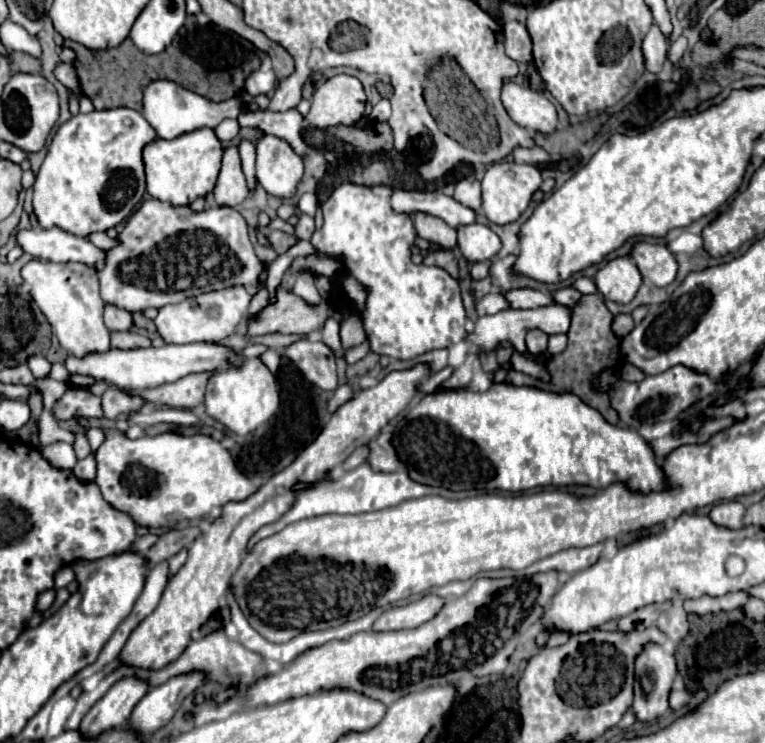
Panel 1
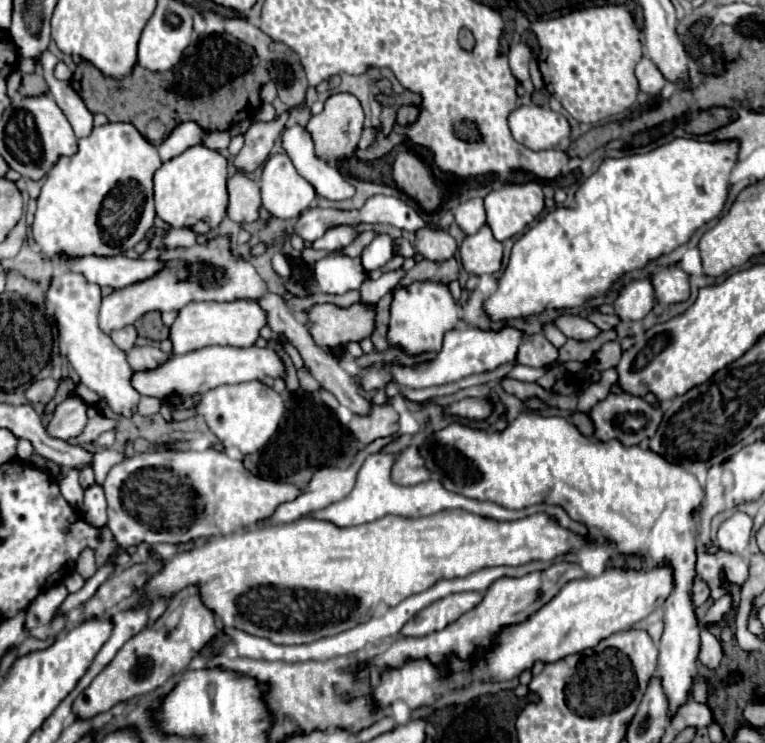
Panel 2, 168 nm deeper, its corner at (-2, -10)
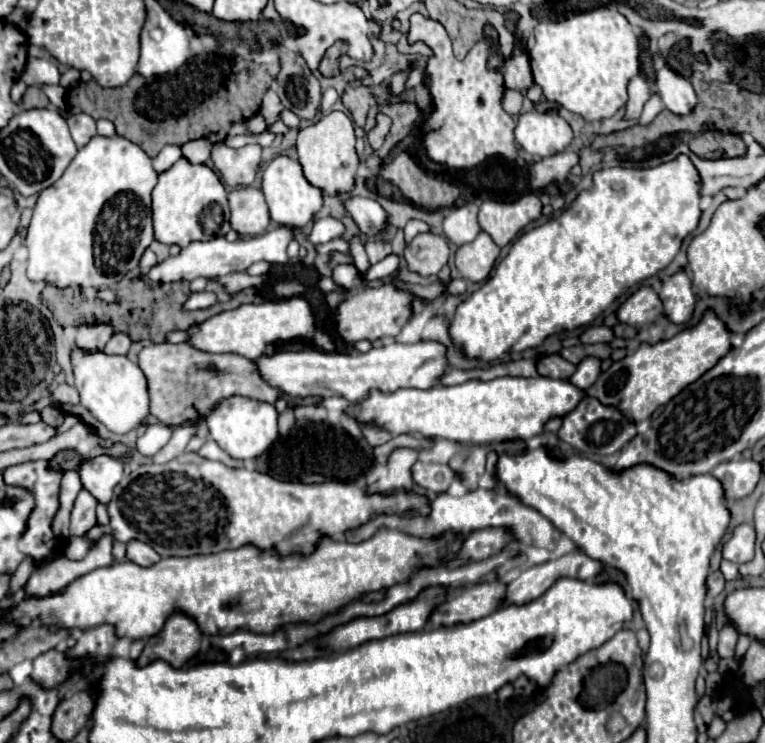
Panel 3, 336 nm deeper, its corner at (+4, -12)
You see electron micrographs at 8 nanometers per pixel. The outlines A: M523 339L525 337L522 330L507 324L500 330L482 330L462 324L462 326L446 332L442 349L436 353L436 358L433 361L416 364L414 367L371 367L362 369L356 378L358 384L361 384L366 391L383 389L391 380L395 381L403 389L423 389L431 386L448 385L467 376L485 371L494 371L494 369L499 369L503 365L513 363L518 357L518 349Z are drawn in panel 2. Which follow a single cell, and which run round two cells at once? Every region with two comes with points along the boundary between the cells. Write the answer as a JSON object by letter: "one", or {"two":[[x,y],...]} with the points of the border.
{"A":"one"}

